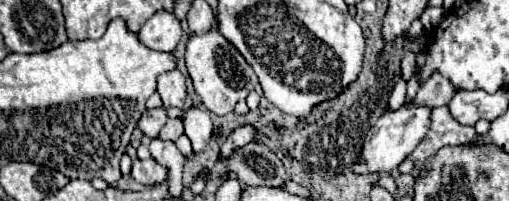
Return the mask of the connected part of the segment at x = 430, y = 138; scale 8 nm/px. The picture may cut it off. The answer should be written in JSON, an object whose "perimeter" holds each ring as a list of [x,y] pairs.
{"perimeter":[[[447,105],[435,107],[431,113],[431,127],[411,157],[417,163],[423,163],[427,157],[435,155],[445,145],[461,145],[461,143],[471,143],[475,139],[477,139],[475,127],[457,123],[453,115],[449,115]]]}

